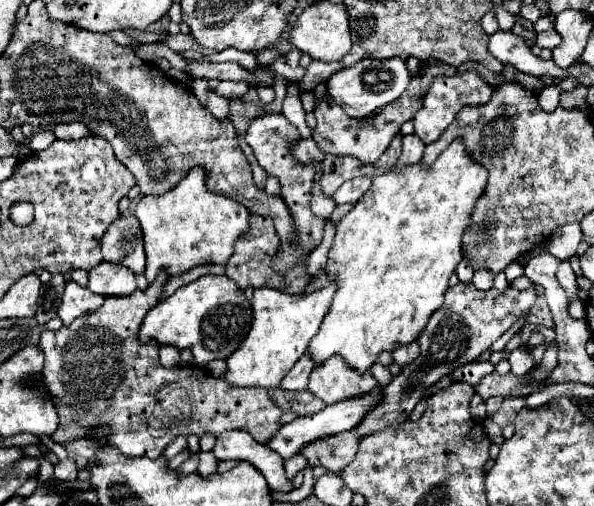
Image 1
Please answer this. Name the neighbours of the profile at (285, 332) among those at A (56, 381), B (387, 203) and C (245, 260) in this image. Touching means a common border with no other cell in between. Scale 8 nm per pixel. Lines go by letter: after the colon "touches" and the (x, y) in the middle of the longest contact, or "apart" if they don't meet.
A: touches (243, 386)
B: touches (327, 311)
C: touches (278, 290)

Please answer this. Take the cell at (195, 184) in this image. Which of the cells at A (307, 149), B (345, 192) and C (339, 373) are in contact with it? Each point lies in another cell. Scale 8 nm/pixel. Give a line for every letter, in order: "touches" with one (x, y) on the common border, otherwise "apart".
A: apart
B: apart
C: apart

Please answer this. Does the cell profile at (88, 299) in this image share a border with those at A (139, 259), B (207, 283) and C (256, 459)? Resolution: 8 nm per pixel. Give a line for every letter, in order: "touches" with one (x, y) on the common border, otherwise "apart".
A: apart
B: apart
C: apart

